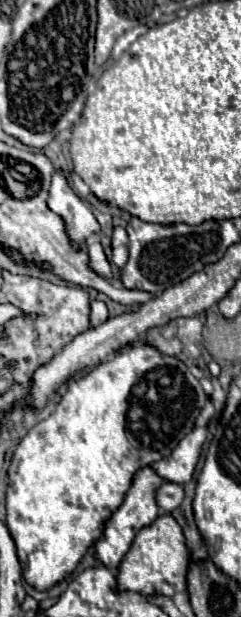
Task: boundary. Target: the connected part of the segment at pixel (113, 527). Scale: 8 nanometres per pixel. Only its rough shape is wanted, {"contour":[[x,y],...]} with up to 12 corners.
{"contour":[[138,470],[122,506],[94,542],[94,558],[116,568],[136,534],[158,518],[162,478]]}

